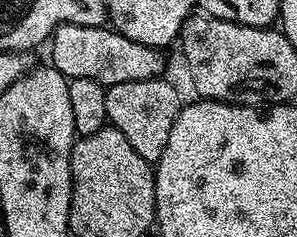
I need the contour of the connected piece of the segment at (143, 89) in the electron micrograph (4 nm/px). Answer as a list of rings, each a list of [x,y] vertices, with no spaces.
[[[157,77],[146,81],[126,81],[106,90],[108,123],[120,130],[130,145],[134,145],[138,157],[153,165],[162,157],[166,141],[170,141],[170,129],[182,106],[179,93],[166,80],[167,78]]]

